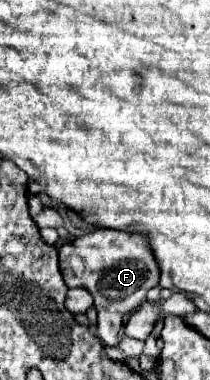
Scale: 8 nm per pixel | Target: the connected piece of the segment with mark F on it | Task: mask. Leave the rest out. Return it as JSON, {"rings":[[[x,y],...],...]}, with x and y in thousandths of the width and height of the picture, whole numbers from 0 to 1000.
{"rings":[[[457,600],[400,621],[314,637],[276,658],[286,716],[324,758],[410,758],[467,816],[457,879],[505,911],[562,911],[571,868],[590,858],[600,826],[648,816],[657,800],[695,789],[695,768],[752,747],[752,705],[733,674],[714,674],[714,647],[695,621],[600,616],[571,605]]]}

